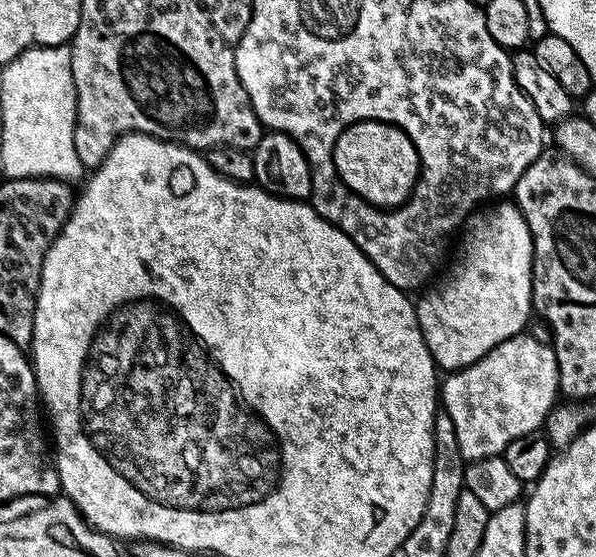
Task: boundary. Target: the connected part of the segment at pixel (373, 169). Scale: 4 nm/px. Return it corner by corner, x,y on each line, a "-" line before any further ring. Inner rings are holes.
363,124
349,130
339,140
337,164
339,172
343,174
343,178
339,178
343,184
351,184
355,190
359,190
361,194
375,202
381,204
395,202
397,212
407,208
407,204
415,198
421,180
425,178
423,154
415,138
407,130
405,136
401,136
399,132
377,124

